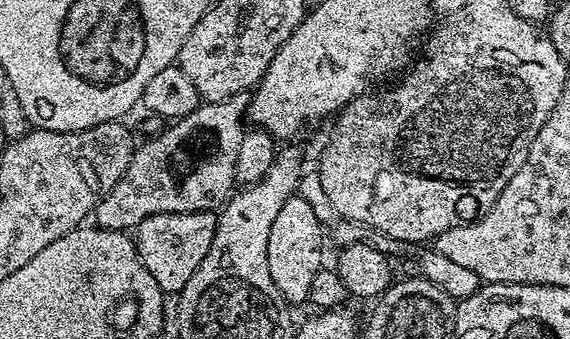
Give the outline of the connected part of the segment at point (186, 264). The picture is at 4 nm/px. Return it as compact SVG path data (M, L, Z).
M216 211L155 214L143 218L143 222L137 225L135 229L137 253L143 266L147 266L151 278L155 278L162 293L180 294L183 286L187 286L191 274L199 270L199 262L203 262L203 258L207 258L207 252L211 250L217 230L217 217Z

